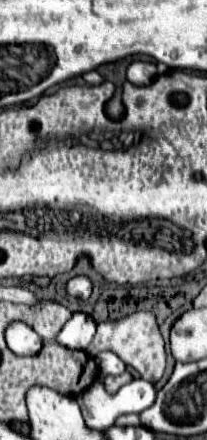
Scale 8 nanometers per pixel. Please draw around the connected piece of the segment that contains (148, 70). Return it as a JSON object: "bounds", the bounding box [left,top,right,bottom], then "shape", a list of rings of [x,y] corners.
{"bounds":[128,60,158,84],"shape":[[[134,60],[128,66],[128,80],[134,82],[134,84],[150,84],[156,76],[158,76],[158,72],[156,72],[156,64],[154,62]]]}

